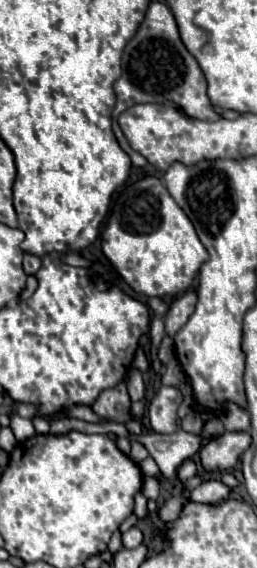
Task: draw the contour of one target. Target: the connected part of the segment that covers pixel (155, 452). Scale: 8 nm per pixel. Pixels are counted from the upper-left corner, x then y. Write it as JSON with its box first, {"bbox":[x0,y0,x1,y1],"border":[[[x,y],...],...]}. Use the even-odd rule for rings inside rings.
{"bbox":[129,430,201,480],"border":[[[177,430],[173,434],[157,434],[157,432],[139,436],[129,434],[129,440],[137,440],[149,450],[151,458],[159,466],[163,480],[175,476],[177,468],[185,460],[193,458],[193,454],[197,454],[201,448],[201,438],[197,434],[189,434],[183,430]]]}

